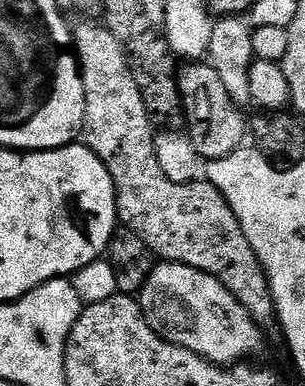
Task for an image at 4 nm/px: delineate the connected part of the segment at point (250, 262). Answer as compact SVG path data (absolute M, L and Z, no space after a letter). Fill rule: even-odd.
M82 23L78 27L77 25L72 31L75 42L75 54L78 57L79 71L82 74L82 84L85 91L85 125L83 127L82 139L102 161L104 161L105 167L109 171L109 176L112 177L114 187L117 189L117 209L119 222L127 229L130 230L141 240L144 241L144 245L148 246L151 254L155 258L162 260L163 262L172 262L178 264L188 265L190 268L200 269L202 272L206 272L209 275L217 277L222 285L228 288L231 293L236 297L236 301L240 301L244 305L244 309L253 317L255 323L259 327L266 329L269 328L269 323L275 322L276 316L274 313L274 302L270 296L270 286L266 280L266 275L262 271L262 267L254 267L254 259L256 257L255 250L252 249L252 245L249 244L247 237L244 235L244 231L240 229L240 223L236 219L236 215L232 213L231 206L224 200L223 195L215 186L205 181L195 181L193 183L176 183L164 176L164 171L160 167L160 163L156 160L155 153L155 136L156 129L150 115L147 113L146 103L143 100L142 90L136 85L135 79L131 75L131 69L127 65L126 55L119 48L119 42L113 37L112 33L107 28L98 23Z

